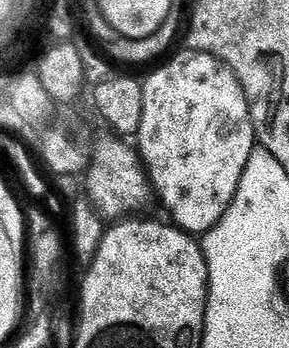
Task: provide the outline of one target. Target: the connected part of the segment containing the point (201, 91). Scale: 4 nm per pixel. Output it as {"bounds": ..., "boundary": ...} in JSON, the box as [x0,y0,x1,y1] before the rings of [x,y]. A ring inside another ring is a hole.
{"bounds":[137,49,257,237],"boundary":[[[183,49],[180,55],[174,55],[172,54],[166,60],[168,63],[164,67],[157,68],[148,79],[144,78],[142,80],[145,110],[141,113],[141,129],[137,136],[137,150],[147,172],[147,178],[151,181],[154,194],[158,198],[159,195],[163,198],[163,203],[167,206],[168,213],[171,214],[169,216],[170,222],[178,227],[180,231],[186,231],[192,237],[202,237],[219,224],[221,217],[229,209],[229,205],[241,185],[241,177],[245,173],[245,165],[249,165],[249,157],[257,150],[255,126],[251,123],[251,110],[247,104],[245,93],[239,84],[238,77],[220,59],[215,58],[213,55],[206,55],[200,51],[190,49]]]}

